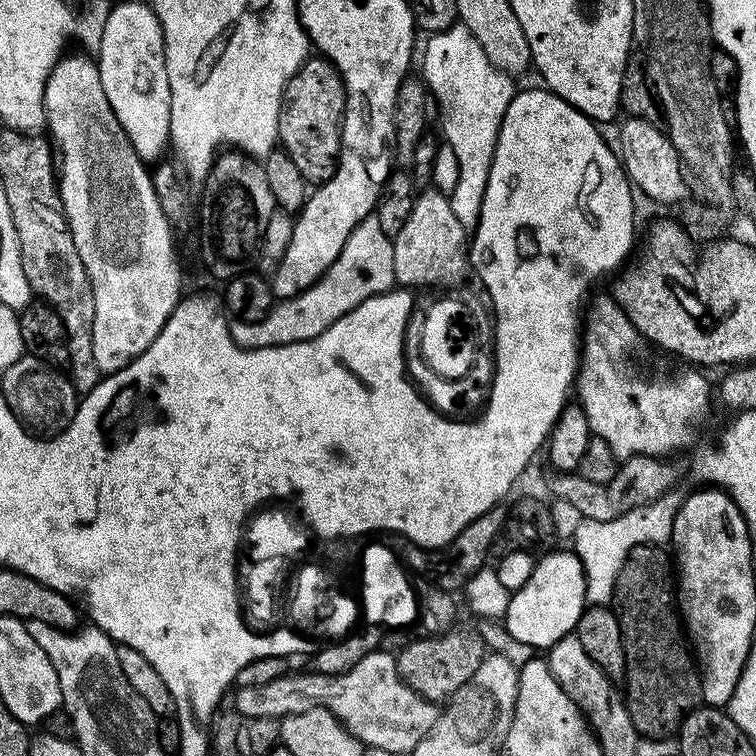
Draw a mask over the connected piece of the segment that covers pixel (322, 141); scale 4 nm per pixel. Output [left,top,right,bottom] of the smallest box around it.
[278,56,345,186]

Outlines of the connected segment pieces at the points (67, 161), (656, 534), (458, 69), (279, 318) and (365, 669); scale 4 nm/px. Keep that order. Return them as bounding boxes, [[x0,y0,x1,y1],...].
[[44,55,185,374],[574,494,681,605],[422,22,514,230],[228,214,396,348],[235,650,441,754]]

